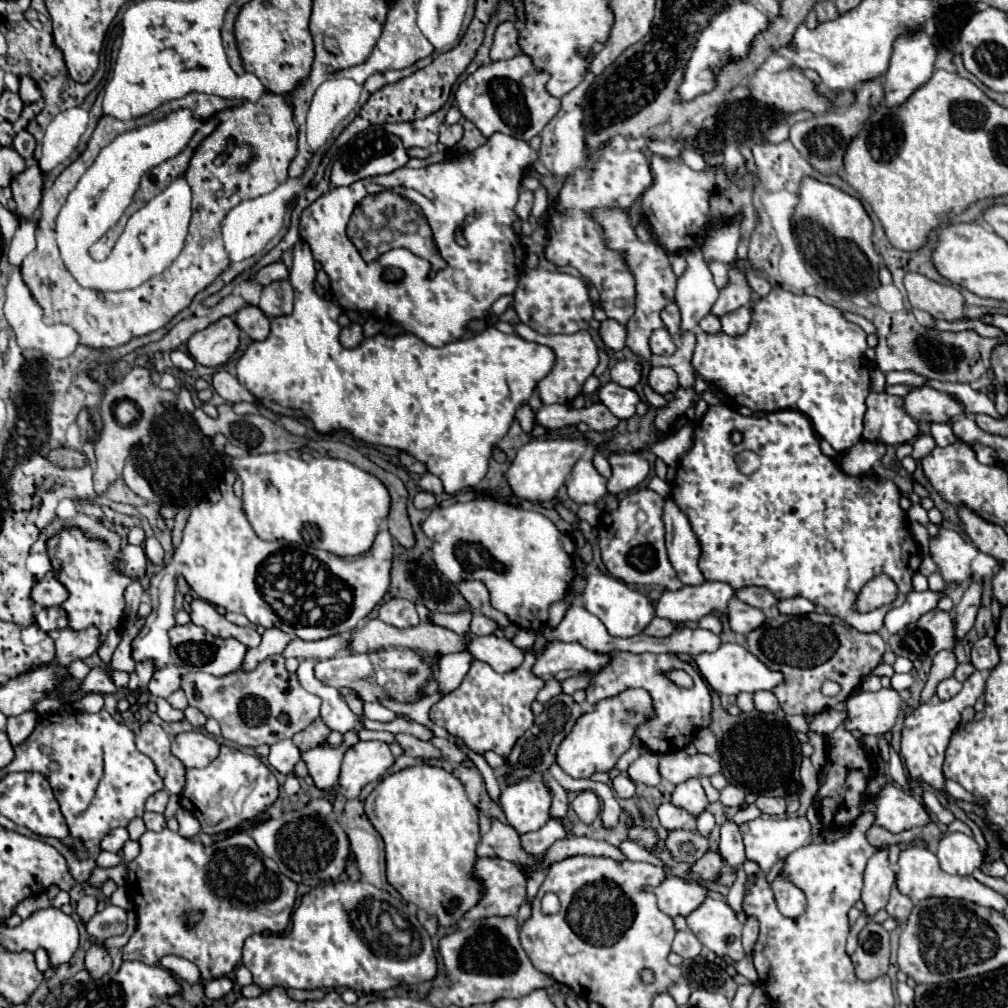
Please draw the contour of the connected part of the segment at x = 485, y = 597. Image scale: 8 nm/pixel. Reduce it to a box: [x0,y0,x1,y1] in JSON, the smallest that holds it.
[458,581,510,629]

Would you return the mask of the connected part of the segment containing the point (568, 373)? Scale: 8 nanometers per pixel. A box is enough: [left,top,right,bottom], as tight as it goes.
[516,323,598,405]

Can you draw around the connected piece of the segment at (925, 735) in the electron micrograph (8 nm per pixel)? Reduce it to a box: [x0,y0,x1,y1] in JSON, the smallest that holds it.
[902,671,984,791]

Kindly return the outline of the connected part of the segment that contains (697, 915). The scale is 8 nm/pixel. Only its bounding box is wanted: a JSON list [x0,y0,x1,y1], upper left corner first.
[686,897,744,961]

